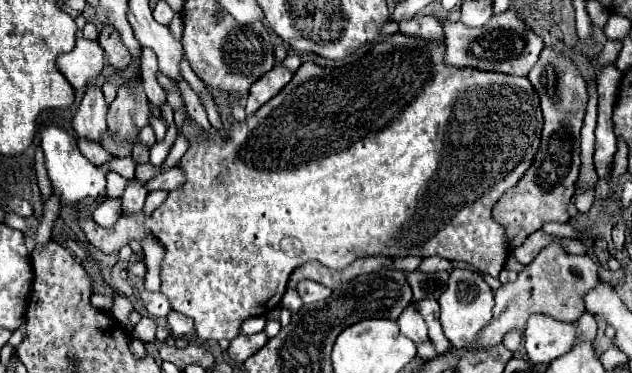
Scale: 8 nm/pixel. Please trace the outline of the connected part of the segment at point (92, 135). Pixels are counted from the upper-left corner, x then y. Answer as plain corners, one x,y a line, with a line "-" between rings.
88,87
72,121
76,137
88,141
100,141
102,133
106,131
106,111
108,111
108,103
104,101
102,89

